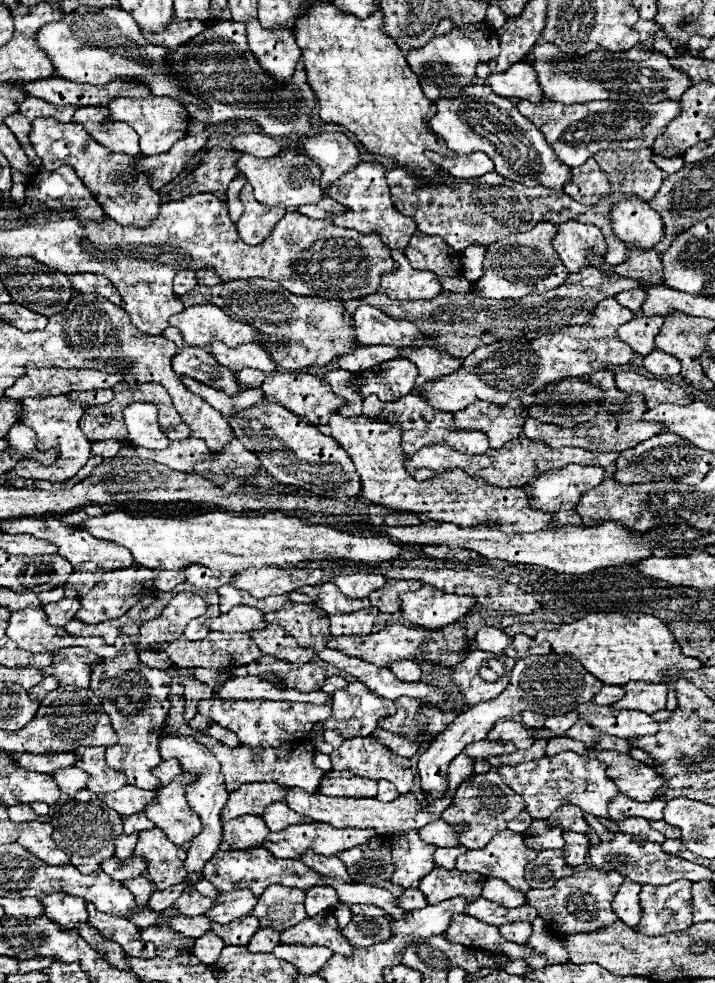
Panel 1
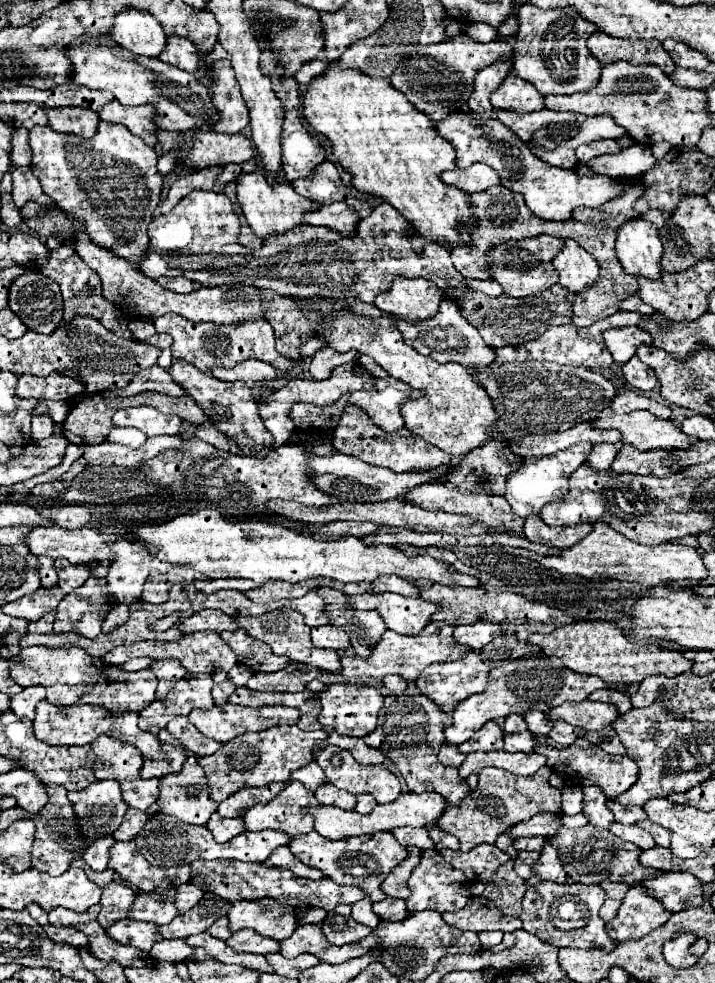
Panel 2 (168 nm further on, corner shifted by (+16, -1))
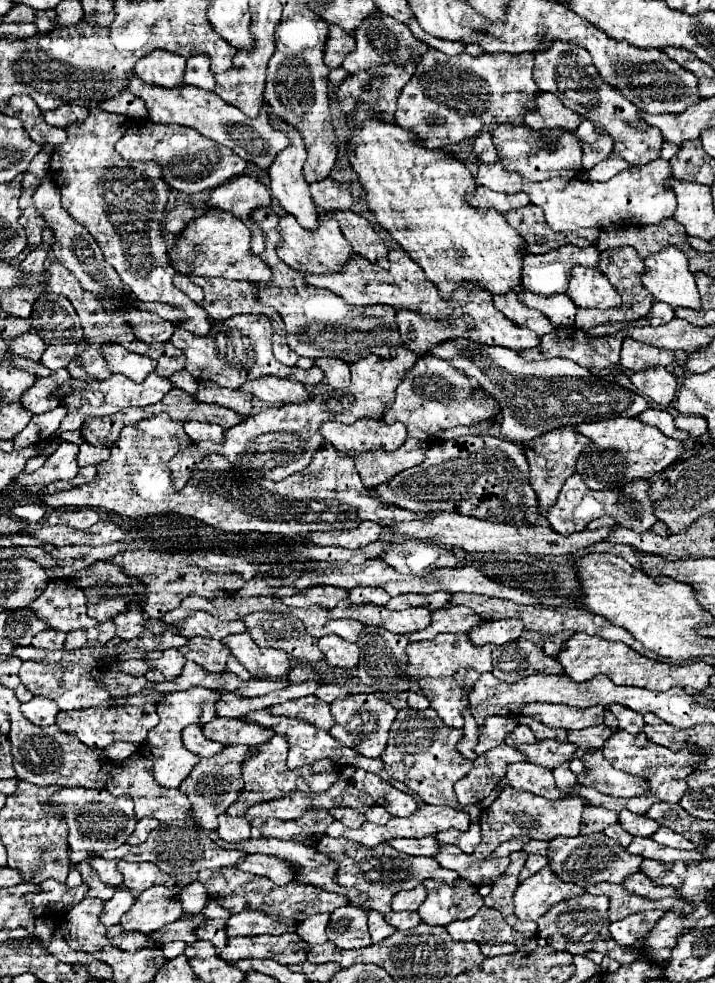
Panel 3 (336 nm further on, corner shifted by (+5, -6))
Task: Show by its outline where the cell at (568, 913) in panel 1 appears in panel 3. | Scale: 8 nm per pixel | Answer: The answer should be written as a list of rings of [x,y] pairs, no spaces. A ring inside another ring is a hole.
[[[583,893],[575,899],[565,899],[563,903],[557,903],[555,907],[551,907],[551,911],[547,911],[547,915],[543,915],[543,919],[537,919],[537,935],[543,937],[547,941],[547,945],[555,947],[555,951],[567,951],[573,955],[583,955],[589,951],[599,951],[603,955],[609,955],[613,959],[617,959],[621,965],[635,961],[635,955],[631,955],[631,951],[627,951],[625,947],[619,947],[607,927],[609,927],[609,917],[607,917],[607,907],[609,907],[609,899],[607,897],[595,897],[589,893]]]

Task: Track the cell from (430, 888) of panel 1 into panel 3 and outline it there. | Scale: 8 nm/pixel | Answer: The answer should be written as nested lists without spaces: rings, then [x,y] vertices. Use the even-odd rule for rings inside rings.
[[[427,879],[423,885],[427,899],[417,913],[427,925],[447,927],[455,919],[471,919],[483,907],[483,897],[477,893],[477,887],[465,879],[459,879],[457,885]]]

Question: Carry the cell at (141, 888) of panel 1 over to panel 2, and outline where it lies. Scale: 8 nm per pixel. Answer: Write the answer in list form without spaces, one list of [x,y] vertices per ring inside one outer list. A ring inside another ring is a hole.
[[[110,882],[108,886],[102,888],[102,898],[100,898],[100,914],[98,914],[98,922],[104,928],[110,928],[112,924],[126,920],[128,918],[128,910],[132,910],[134,904],[134,890],[128,884],[122,882]]]

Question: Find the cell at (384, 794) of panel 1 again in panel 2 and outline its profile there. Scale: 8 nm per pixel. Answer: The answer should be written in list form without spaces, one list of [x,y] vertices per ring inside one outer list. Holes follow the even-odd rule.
[[[368,792],[358,794],[356,810],[358,810],[360,814],[368,814],[368,812],[372,812],[372,808],[374,808],[374,806],[376,806],[376,798],[374,798],[372,794],[368,794]]]

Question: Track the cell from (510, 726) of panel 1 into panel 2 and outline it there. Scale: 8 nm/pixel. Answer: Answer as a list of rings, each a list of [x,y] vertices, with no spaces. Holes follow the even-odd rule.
[[[520,732],[520,734],[504,734],[504,750],[506,752],[532,752],[534,748],[534,734]]]

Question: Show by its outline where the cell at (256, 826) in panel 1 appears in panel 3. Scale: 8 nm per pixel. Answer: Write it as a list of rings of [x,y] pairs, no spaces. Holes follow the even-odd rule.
[[[221,813],[219,815],[219,837],[223,841],[229,841],[229,843],[239,843],[239,841],[245,841],[249,839],[249,821],[245,817],[231,817],[227,813]]]

